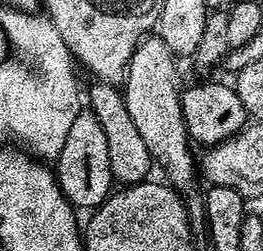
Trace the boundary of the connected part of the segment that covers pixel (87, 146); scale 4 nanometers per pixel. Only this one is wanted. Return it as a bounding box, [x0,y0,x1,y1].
[53,110,113,210]

